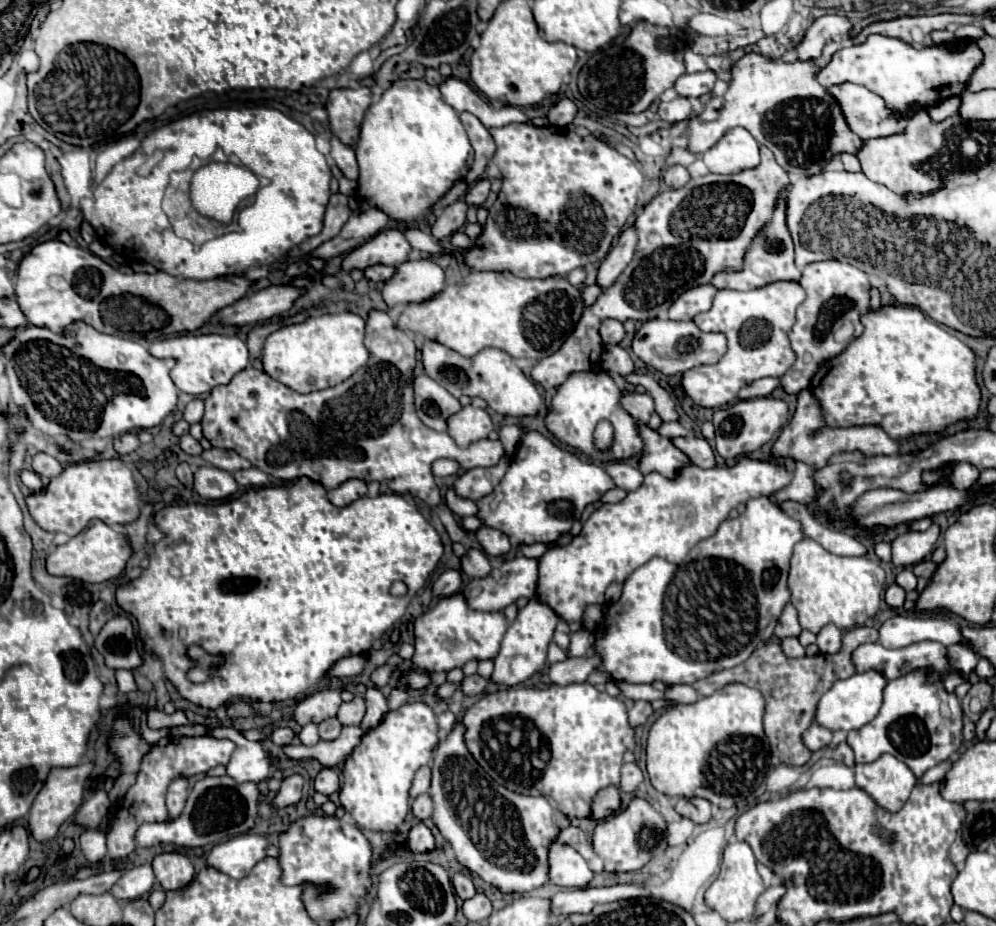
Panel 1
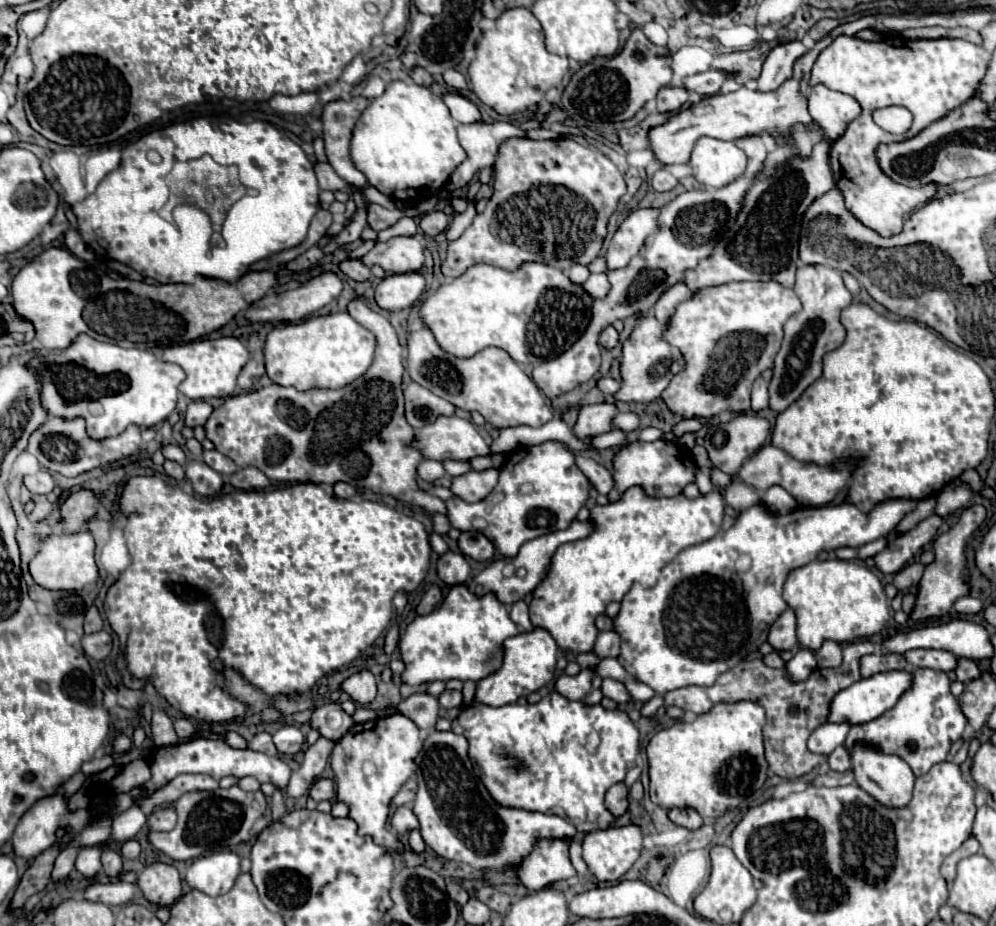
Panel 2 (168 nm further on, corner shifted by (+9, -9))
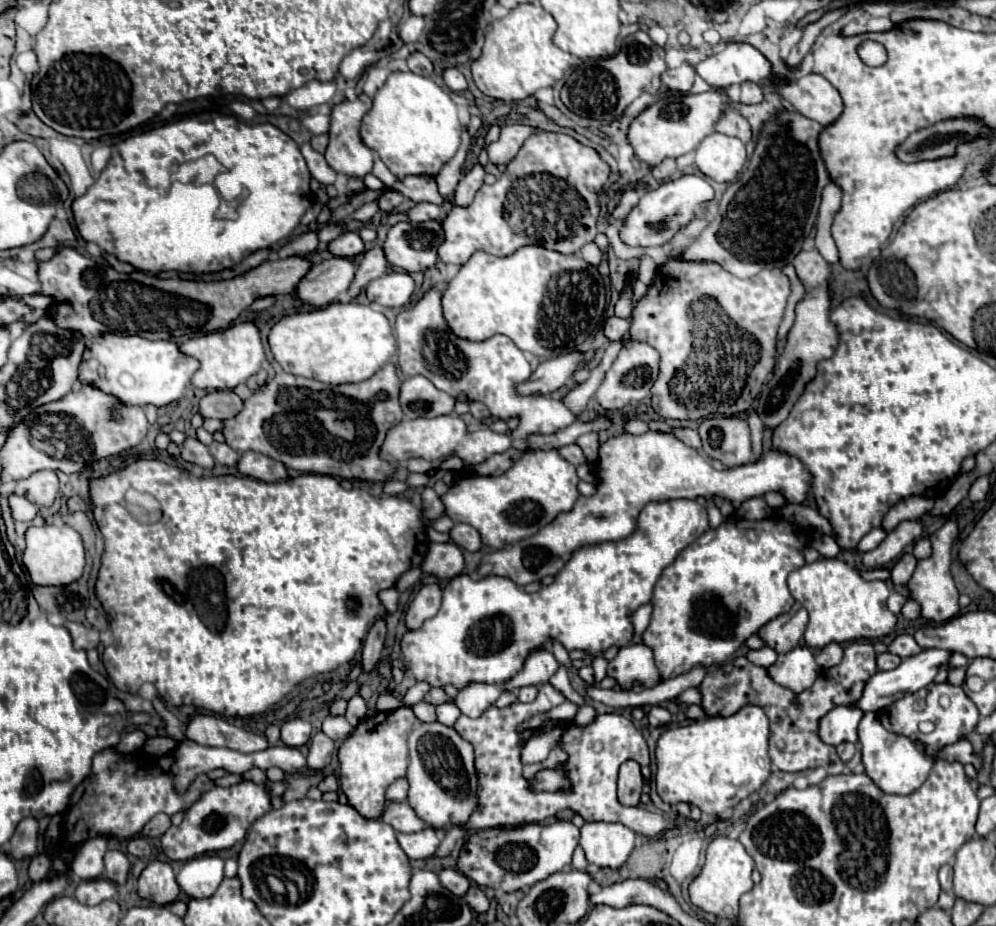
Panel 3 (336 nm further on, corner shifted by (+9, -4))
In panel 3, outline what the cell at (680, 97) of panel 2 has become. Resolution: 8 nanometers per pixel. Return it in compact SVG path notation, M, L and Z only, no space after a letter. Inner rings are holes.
M683 62L679 68L673 68L673 70L667 70L663 76L661 76L663 84L671 90L679 90L679 92L689 92L691 86L693 86L693 80L695 80L695 68L689 64L689 62Z

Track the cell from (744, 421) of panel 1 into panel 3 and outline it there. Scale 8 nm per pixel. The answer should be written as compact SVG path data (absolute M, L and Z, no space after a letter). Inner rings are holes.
M741 416L707 418L699 426L699 436L703 452L727 468L751 462L751 432Z

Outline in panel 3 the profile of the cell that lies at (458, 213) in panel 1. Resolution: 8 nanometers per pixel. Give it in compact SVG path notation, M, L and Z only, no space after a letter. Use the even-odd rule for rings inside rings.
M419 202L407 210L407 216L413 224L427 222L427 220L437 220L441 216L441 206L429 204L429 202Z

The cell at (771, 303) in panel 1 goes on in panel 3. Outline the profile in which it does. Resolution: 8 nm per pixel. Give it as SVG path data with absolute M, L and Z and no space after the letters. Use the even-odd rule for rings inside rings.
M669 260L663 266L657 268L655 278L651 282L651 286L647 288L647 292L637 300L631 316L631 340L639 340L639 342L647 342L649 346L653 346L659 352L659 360L661 360L661 368L659 368L659 378L657 384L653 384L651 394L651 406L653 410L661 416L661 418L677 418L677 420L701 420L709 414L723 414L723 416L735 416L741 412L747 412L753 408L753 402L757 398L757 394L761 392L761 388L765 386L767 378L773 374L775 370L775 358L777 358L777 330L779 324L783 320L785 314L785 306L787 306L787 298L789 298L789 278L781 272L781 270L763 270L753 278L735 278L733 274L725 272L719 264L713 262L705 262L705 264L693 264L687 260ZM719 308L725 314L727 320L719 320Z

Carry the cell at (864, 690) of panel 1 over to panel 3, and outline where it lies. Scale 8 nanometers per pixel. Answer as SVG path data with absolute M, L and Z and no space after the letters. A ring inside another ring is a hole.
M927 648L927 650L919 652L917 656L905 658L897 668L893 668L893 670L889 670L889 672L877 672L875 676L869 678L869 682L867 682L865 690L863 690L863 696L861 696L861 700L857 702L857 706L859 706L861 710L865 710L865 712L877 712L877 710L881 710L881 708L887 708L887 706L893 704L895 700L899 700L899 698L903 698L903 696L907 696L907 694L913 694L913 692L925 688L927 684L933 682L933 678L937 676L939 668L949 662L951 654L953 654L953 652L949 652L949 650Z

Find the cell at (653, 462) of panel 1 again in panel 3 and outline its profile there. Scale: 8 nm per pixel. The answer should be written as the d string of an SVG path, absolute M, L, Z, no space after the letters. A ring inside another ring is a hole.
M621 434L609 438L599 446L597 490L593 496L579 496L573 510L557 514L557 518L545 528L541 528L541 532L537 532L535 536L485 554L485 560L481 560L481 566L475 576L507 576L519 586L525 586L533 580L541 580L545 576L555 576L567 564L575 550L589 544L601 544L631 536L639 512L649 502L719 496L729 500L737 512L737 508L745 500L763 496L767 492L781 492L787 502L801 504L809 492L809 482L811 474L803 468L803 464L797 458L781 454L777 450L767 452L755 464L715 470L703 454L679 442L673 434Z

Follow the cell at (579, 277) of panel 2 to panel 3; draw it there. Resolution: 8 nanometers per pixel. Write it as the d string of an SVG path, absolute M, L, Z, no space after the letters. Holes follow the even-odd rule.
M593 242L593 244L585 244L585 248L581 248L581 256L589 262L589 264L593 264L593 266L599 266L599 262L601 262L601 248Z

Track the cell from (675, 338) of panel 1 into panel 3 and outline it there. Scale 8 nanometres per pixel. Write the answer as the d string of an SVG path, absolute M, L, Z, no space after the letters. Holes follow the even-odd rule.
M631 340L621 348L617 360L607 370L599 390L595 392L595 400L605 410L621 410L629 402L643 400L651 392L651 386L655 384L657 376L659 376L659 354L657 354L657 350L645 342L633 342Z

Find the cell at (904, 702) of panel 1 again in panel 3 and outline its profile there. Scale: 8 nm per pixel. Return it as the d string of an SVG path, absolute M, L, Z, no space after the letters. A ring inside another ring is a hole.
M943 682L943 684L929 684L929 686L921 688L919 692L903 696L901 700L897 700L895 704L891 704L885 710L885 714L881 716L881 720L885 722L887 730L891 730L895 734L903 734L903 736L911 738L913 742L921 740L927 746L925 754L929 758L935 758L937 752L943 746L953 744L953 742L965 738L967 734L971 734L975 730L975 726L979 722L979 712L977 712L977 706L967 698L967 694L963 692L961 686L951 686L949 682ZM923 720L935 722L937 728L933 732L929 732L929 734L921 734L919 732L919 724Z

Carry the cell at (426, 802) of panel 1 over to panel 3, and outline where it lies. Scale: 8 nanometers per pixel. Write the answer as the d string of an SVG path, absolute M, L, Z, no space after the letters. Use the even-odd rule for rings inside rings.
M389 802L381 814L381 820L391 824L397 832L419 832L427 824L409 808L407 802Z

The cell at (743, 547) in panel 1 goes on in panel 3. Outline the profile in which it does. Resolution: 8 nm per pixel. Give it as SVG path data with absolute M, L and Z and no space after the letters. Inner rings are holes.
M769 518L753 524L753 528L741 528L735 522L723 522L715 530L707 530L689 548L685 548L677 560L665 568L653 594L651 624L643 634L643 644L653 648L655 664L661 676L673 678L685 674L695 666L717 666L729 660L731 654L745 644L769 620L789 612L795 604L787 588L787 576L805 564L803 560L805 536L789 522Z

